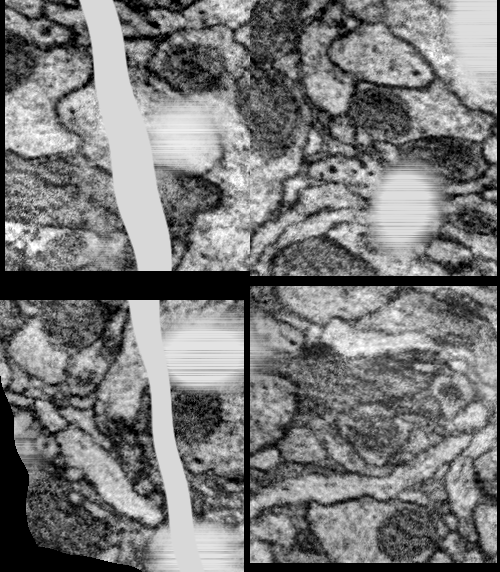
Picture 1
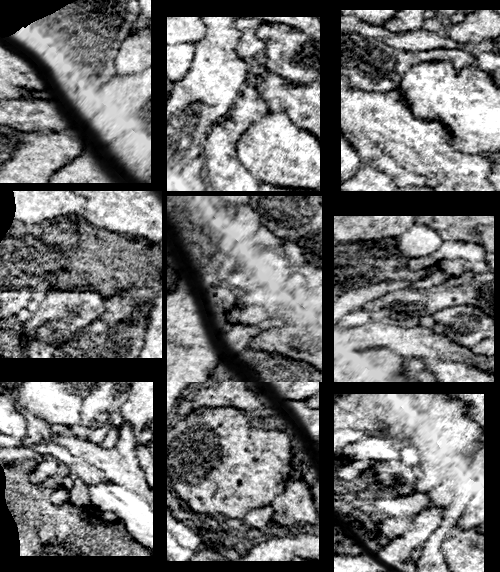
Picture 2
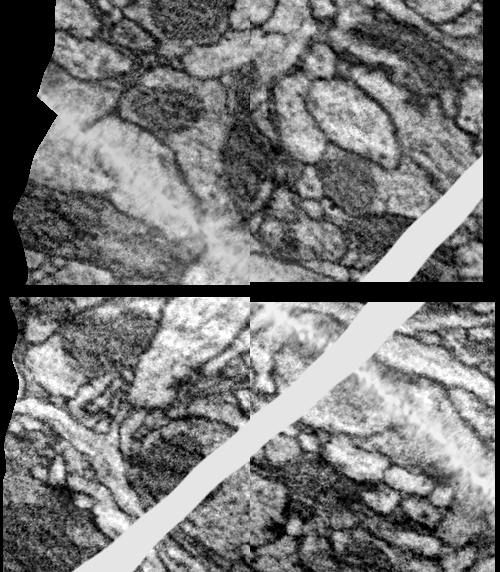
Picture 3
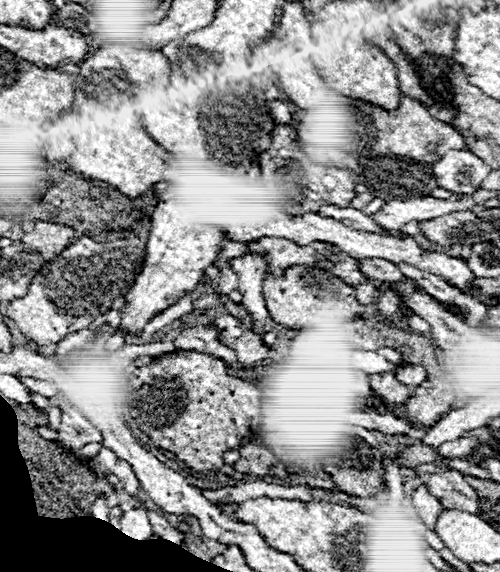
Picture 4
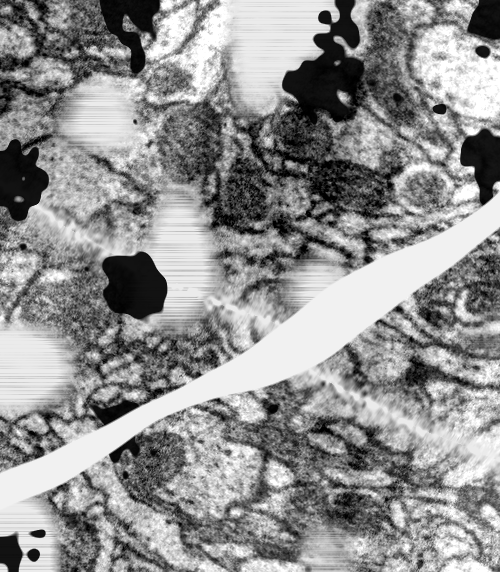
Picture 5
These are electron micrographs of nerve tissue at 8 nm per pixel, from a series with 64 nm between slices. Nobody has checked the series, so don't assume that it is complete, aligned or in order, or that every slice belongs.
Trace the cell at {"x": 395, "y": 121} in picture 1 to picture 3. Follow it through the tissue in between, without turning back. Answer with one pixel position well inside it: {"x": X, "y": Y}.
{"x": 359, "y": 187}

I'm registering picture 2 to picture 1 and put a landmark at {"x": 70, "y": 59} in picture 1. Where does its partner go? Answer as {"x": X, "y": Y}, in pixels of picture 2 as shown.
{"x": 49, "y": 135}

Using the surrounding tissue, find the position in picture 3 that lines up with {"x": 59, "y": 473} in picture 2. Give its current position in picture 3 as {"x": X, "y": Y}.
{"x": 43, "y": 444}

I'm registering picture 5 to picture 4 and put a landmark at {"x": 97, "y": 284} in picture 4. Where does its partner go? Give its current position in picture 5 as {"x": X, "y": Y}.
{"x": 79, "y": 317}

